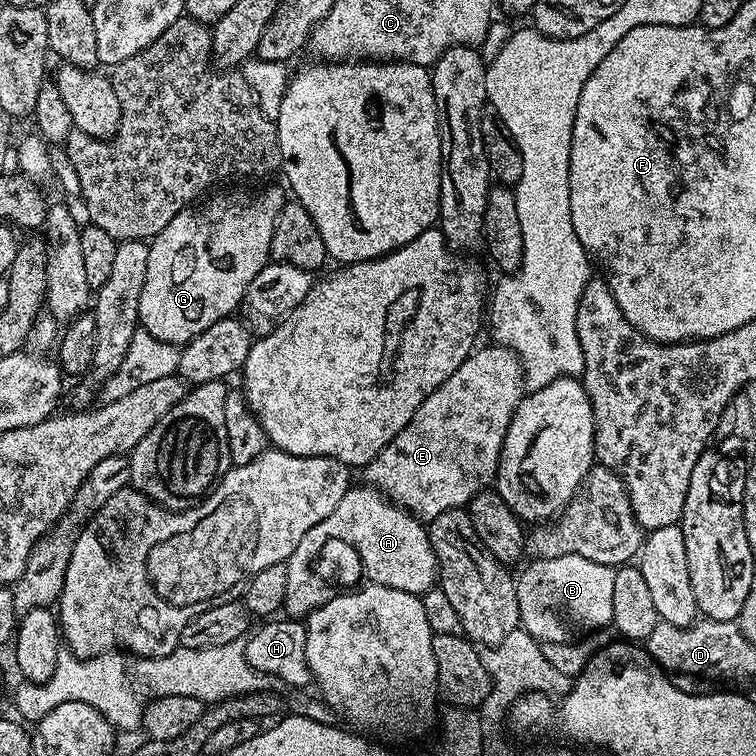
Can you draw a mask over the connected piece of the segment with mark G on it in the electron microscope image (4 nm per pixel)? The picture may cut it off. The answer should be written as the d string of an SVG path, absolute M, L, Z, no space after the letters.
M264 188L253 200L248 196L216 196L213 200L205 199L195 206L184 208L177 216L170 218L170 226L166 226L166 230L162 230L152 237L148 244L150 262L146 262L146 286L142 286L142 294L138 302L140 328L143 331L149 332L151 336L167 344L183 346L192 341L198 334L202 334L202 330L206 330L206 326L214 326L214 322L231 317L239 309L242 298L246 294L246 286L250 286L250 282L254 282L254 274L258 274L258 270L262 270L270 263L274 226L278 222L278 214L283 210L286 203L285 189L281 188Z

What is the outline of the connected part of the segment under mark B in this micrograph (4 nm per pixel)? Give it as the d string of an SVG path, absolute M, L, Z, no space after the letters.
M582 555L532 560L516 578L521 627L539 642L567 644L578 634L608 626L613 618L612 595L615 569Z

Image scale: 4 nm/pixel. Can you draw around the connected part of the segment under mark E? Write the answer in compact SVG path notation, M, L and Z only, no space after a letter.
M477 347L471 356L418 406L414 418L381 450L369 464L364 465L363 483L393 500L400 508L412 513L421 522L430 522L446 510L464 508L479 492L495 481L504 449L506 430L510 426L516 407L526 395L524 368L511 348Z

